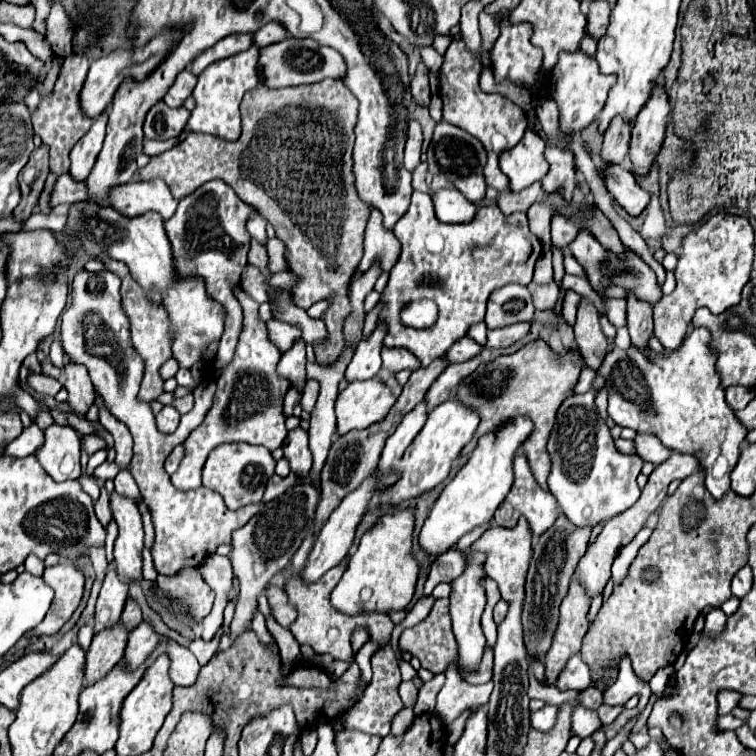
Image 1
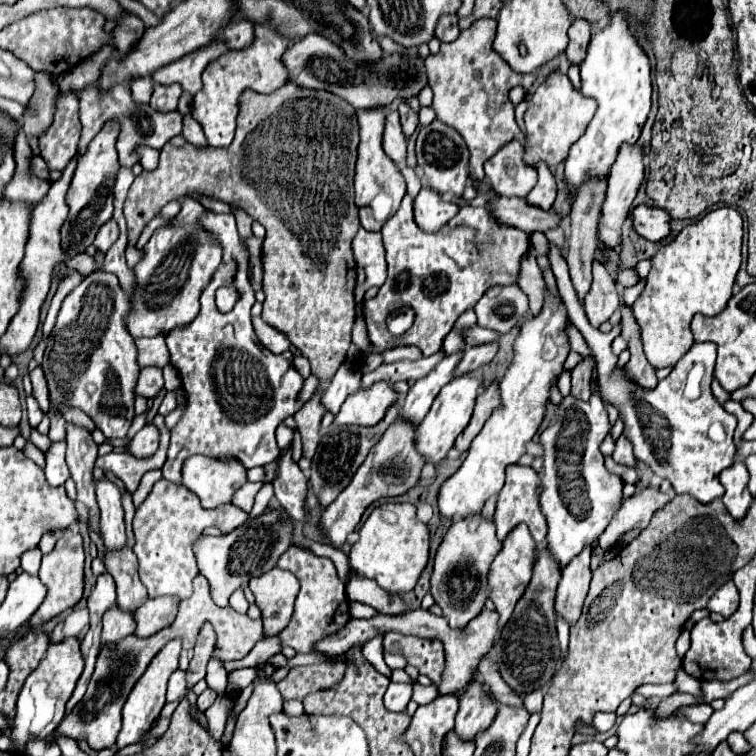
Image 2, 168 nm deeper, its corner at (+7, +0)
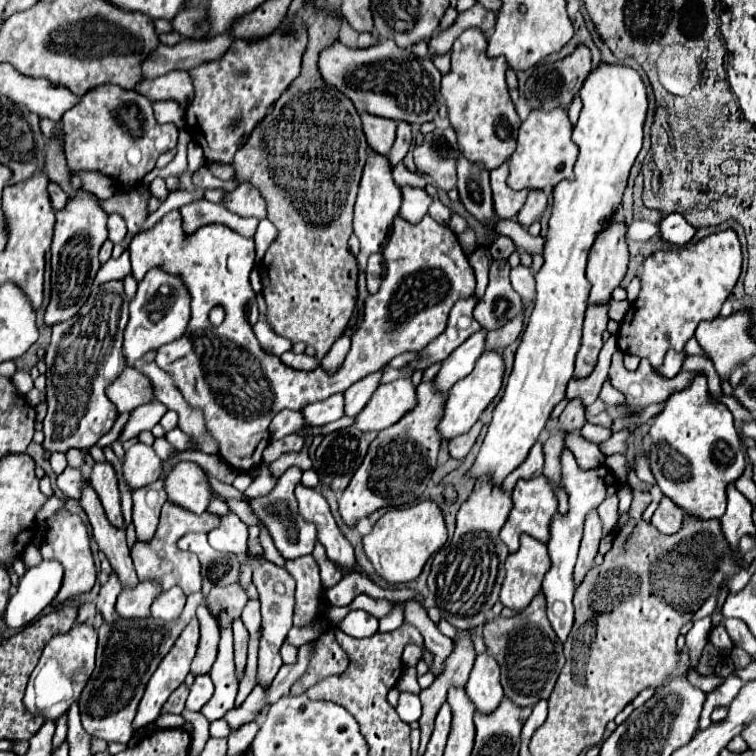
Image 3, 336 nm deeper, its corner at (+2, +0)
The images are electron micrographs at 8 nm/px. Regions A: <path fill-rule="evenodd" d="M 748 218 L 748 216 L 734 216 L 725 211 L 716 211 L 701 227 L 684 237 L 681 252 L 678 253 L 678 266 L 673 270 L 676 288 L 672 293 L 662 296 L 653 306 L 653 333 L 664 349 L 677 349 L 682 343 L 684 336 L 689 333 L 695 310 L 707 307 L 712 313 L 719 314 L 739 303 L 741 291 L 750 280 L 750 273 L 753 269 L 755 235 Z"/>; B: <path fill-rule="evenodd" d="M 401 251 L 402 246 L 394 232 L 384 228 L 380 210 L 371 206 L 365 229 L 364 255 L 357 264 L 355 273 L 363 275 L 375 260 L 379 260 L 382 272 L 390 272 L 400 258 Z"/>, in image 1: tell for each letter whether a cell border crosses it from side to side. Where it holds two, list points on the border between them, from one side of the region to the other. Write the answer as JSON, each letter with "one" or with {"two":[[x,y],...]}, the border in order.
{"A":"one","B":"one"}

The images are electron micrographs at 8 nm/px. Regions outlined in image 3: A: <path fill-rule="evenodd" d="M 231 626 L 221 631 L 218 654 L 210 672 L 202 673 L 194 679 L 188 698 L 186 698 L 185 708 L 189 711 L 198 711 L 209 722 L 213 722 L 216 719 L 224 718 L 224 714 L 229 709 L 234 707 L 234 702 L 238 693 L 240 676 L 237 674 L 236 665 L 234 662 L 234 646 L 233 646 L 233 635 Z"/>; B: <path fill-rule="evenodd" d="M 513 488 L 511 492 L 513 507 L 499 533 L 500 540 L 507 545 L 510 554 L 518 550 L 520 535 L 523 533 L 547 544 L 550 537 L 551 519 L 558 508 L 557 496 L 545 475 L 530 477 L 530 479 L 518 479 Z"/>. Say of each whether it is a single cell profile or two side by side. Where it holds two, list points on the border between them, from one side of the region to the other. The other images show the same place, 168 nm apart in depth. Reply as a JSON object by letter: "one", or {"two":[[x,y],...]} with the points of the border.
{"A":{"two":[[210,672],[214,689],[211,696],[201,707],[201,711]]},"B":"one"}

